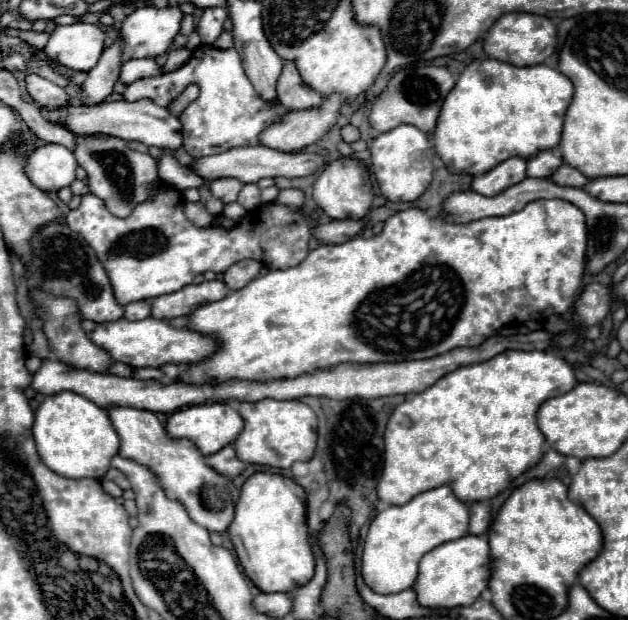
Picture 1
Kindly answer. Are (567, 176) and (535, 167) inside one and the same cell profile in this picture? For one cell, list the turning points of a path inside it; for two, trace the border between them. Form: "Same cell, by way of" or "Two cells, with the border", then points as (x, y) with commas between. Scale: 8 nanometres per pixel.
Two cells, with the border (550, 178), (554, 173), (556, 173), (558, 169), (560, 169), (560, 167), (564, 163)

